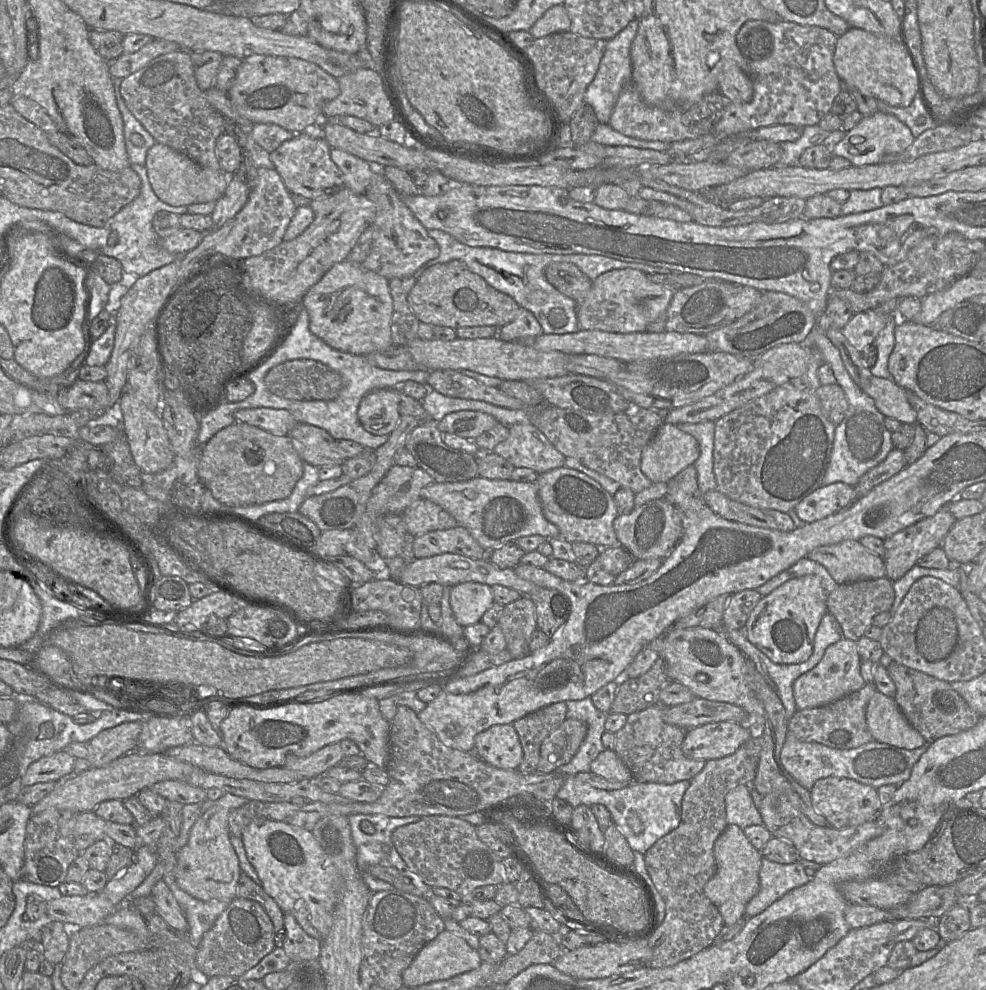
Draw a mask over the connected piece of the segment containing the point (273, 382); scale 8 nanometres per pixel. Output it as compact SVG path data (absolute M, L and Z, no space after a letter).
M295 359L272 367L264 380L274 395L297 401L332 400L343 388L341 375L310 359Z

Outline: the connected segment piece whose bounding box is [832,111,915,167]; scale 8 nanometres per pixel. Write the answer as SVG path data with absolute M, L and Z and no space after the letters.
M876 111L869 117L862 117L855 127L847 131L843 139L835 146L832 155L848 159L854 167L877 164L885 155L904 151L914 140L907 125L893 115Z

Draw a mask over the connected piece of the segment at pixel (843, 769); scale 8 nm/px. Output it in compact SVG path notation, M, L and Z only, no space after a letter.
M787 732L780 760L784 769L804 788L811 790L815 782L826 777L844 777L870 785L875 789L883 785L901 785L909 779L913 766L927 750L929 743L913 750L871 741L857 748L833 749L817 742L802 742Z

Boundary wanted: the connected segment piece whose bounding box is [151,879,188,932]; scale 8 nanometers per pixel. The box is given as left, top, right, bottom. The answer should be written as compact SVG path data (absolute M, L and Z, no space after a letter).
M163 879L155 884L151 896L156 905L156 913L175 930L179 932L188 931L185 913Z

